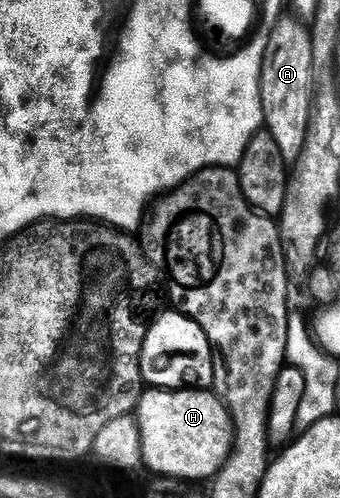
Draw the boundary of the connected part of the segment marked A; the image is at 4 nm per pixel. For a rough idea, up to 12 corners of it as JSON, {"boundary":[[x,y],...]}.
{"boundary":[[271,25],[261,70],[265,127],[288,162],[312,117],[309,29]]}

